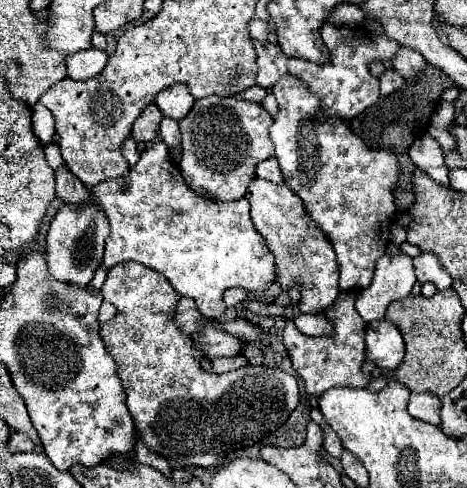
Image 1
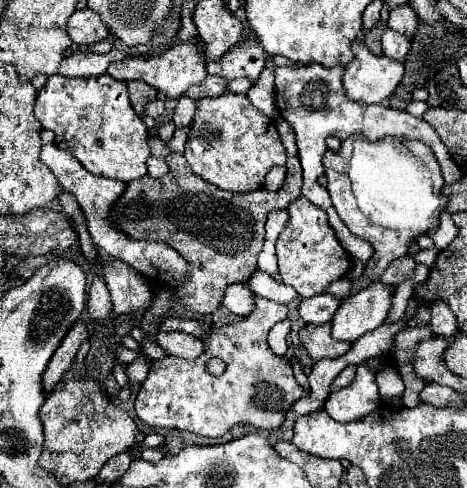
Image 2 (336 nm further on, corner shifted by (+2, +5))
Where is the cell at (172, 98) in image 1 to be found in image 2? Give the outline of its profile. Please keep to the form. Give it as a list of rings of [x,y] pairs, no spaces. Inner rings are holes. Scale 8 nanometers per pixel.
[[[191,37],[191,41],[183,41],[167,49],[161,57],[151,57],[151,59],[141,59],[141,57],[129,57],[123,61],[115,61],[109,65],[109,75],[119,81],[131,81],[131,79],[141,79],[155,87],[159,93],[163,93],[169,99],[179,99],[185,95],[189,85],[201,83],[207,77],[205,71],[205,61],[203,55],[199,53],[199,37]]]

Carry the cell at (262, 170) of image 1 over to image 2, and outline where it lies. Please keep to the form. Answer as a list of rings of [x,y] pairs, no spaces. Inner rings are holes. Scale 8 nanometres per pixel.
[[[273,167],[269,173],[267,173],[267,177],[265,177],[265,189],[267,191],[279,191],[281,189],[281,185],[283,185],[283,181],[285,181],[285,167]]]

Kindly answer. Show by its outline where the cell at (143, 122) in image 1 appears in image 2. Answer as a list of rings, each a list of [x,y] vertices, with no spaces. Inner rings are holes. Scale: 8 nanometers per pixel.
[[[127,81],[127,89],[129,89],[131,105],[137,111],[137,115],[143,115],[145,105],[149,101],[157,99],[157,89],[153,89],[151,85],[147,85],[145,81]]]

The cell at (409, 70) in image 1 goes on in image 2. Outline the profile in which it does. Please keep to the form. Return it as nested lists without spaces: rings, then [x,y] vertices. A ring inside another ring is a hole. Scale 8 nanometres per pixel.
[[[405,3],[405,5],[391,9],[387,23],[389,23],[389,29],[395,29],[399,33],[409,33],[409,37],[413,37],[415,21],[417,21],[417,15],[415,15],[413,7],[409,3]]]

